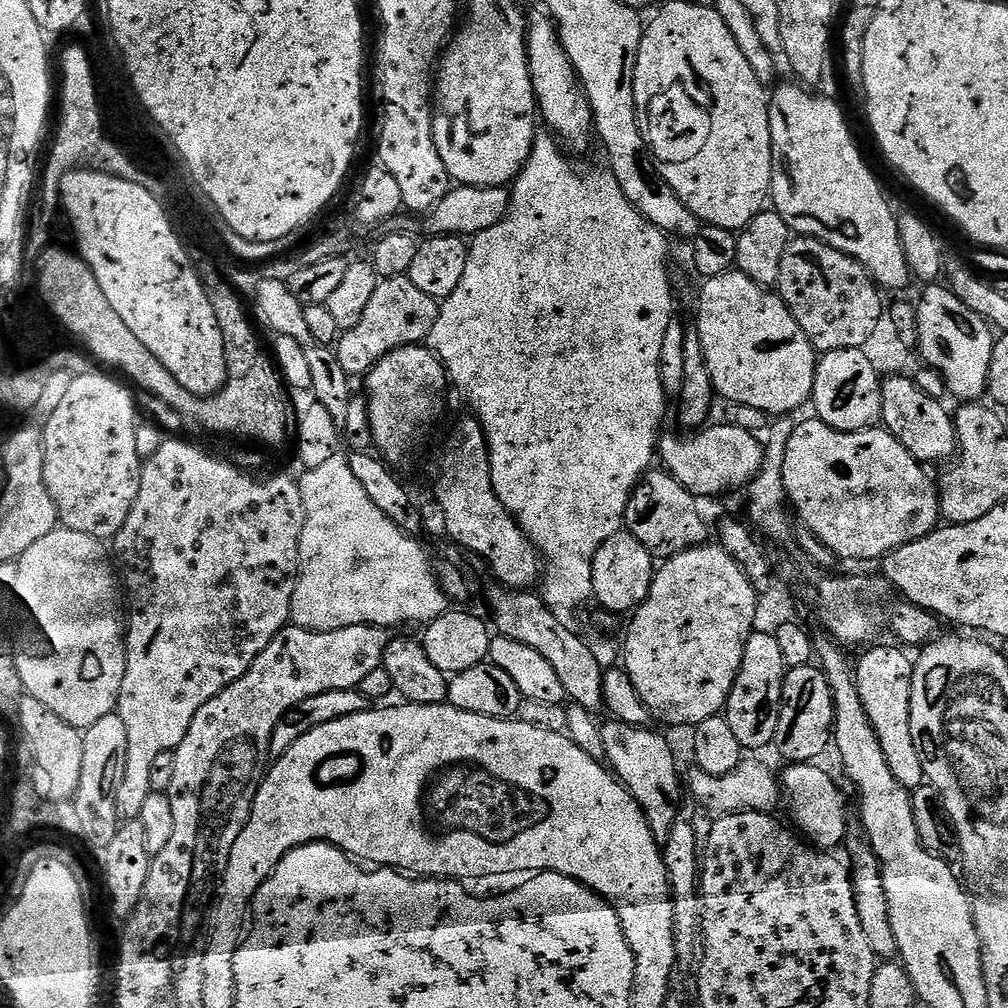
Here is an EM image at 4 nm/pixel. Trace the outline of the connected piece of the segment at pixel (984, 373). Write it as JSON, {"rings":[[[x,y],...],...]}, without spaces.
{"rings":[[[928,286],[916,304],[918,351],[921,361],[944,380],[949,397],[976,402],[988,391],[988,371],[994,343],[994,329],[979,311],[971,312],[957,293],[947,287]]]}

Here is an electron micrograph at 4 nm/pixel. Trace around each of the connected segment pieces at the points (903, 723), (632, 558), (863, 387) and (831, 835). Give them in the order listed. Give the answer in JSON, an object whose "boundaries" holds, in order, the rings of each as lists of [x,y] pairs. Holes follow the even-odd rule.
{"boundaries":[[[[869,647],[864,657],[854,664],[854,675],[858,686],[858,698],[862,700],[862,706],[866,712],[866,718],[870,720],[870,726],[878,738],[878,746],[882,748],[882,754],[886,756],[886,766],[890,768],[890,774],[898,778],[903,788],[915,790],[925,783],[922,762],[918,758],[918,750],[914,750],[914,734],[910,734],[910,690],[912,689],[913,661],[903,647],[896,648],[872,648]]],[[[627,530],[615,532],[602,547],[594,554],[592,559],[592,595],[595,603],[600,603],[599,607],[609,614],[625,612],[631,614],[640,607],[640,603],[648,596],[648,591],[652,585],[654,575],[654,557],[648,553],[646,546],[638,542]]],[[[858,348],[850,350],[834,350],[825,352],[817,359],[812,390],[811,407],[816,407],[815,415],[825,424],[839,432],[861,432],[867,428],[879,425],[880,419],[880,386],[882,380],[870,366],[870,362]]],[[[789,763],[782,772],[782,796],[788,800],[788,812],[792,815],[791,823],[795,831],[809,845],[820,850],[836,850],[845,843],[848,832],[848,816],[844,813],[844,796],[838,785],[832,781],[832,776],[820,764]],[[796,823],[796,824],[795,824]],[[845,835],[845,836],[844,836]]]]}

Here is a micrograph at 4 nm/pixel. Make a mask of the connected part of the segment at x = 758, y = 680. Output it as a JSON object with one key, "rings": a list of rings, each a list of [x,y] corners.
{"rings":[[[753,631],[742,654],[742,666],[734,678],[734,686],[728,695],[726,719],[741,749],[764,748],[773,743],[778,730],[782,690],[784,689],[784,659],[775,635],[771,631]]]}

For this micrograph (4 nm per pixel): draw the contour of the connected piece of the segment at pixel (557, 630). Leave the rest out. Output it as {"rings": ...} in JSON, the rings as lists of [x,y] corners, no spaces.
{"rings":[[[495,586],[486,594],[486,604],[493,629],[511,641],[522,642],[537,650],[538,654],[554,669],[558,682],[562,683],[565,697],[576,706],[589,712],[596,712],[603,707],[602,680],[604,670],[594,658],[592,647],[576,636],[569,625],[558,621],[543,599],[533,591],[508,589]]]}

